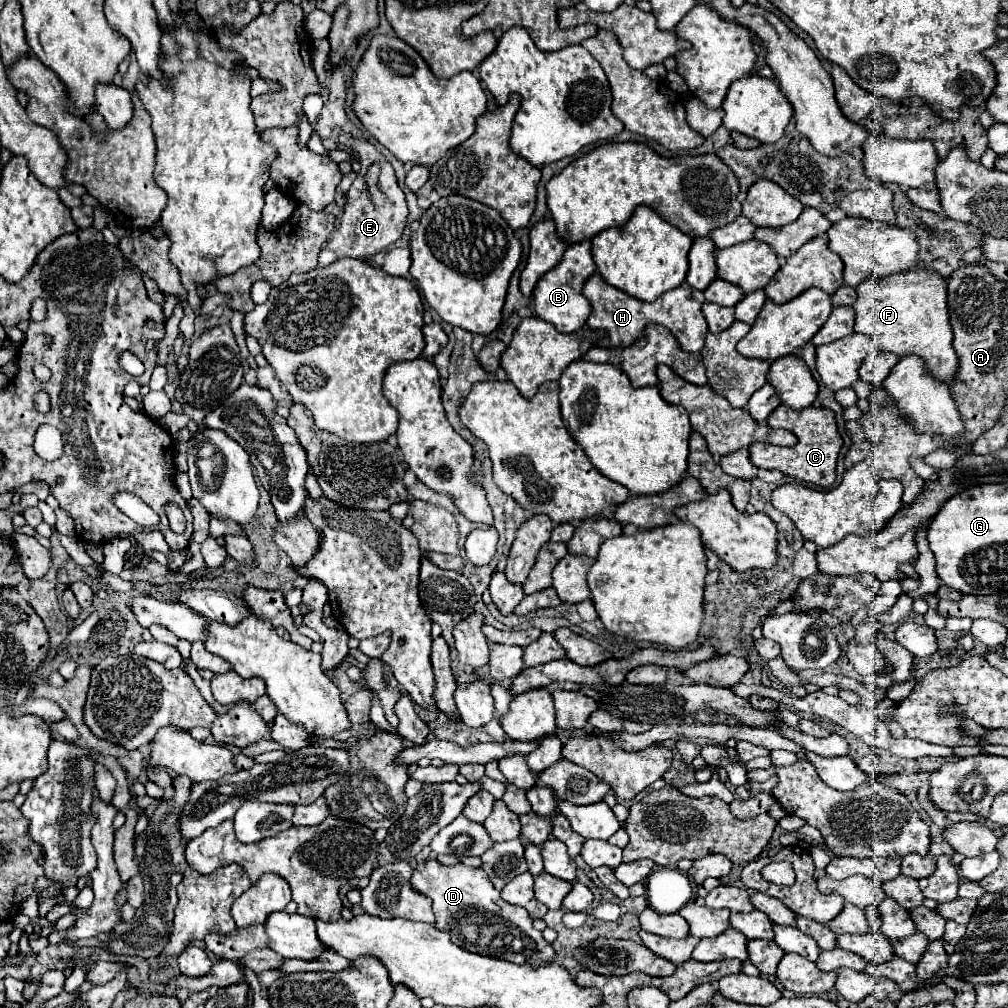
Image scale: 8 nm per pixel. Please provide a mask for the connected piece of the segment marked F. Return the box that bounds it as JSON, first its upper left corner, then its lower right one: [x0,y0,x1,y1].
[852,269,958,385]

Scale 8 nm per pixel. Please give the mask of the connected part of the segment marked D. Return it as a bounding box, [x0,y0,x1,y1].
[410,859,554,967]

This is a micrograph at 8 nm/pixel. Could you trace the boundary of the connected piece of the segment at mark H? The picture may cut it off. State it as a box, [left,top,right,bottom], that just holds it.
[582,273,708,353]

